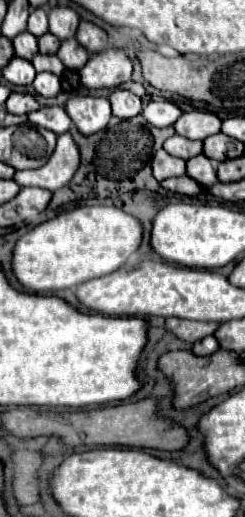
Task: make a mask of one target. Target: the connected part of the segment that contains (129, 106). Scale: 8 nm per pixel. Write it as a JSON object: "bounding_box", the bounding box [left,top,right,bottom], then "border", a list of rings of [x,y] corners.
{"bounding_box":[110,88,142,120],"border":[[[118,88],[110,94],[110,104],[112,104],[112,114],[122,120],[132,118],[142,110],[140,98],[136,94],[132,94],[130,90],[122,90],[122,88]]]}

